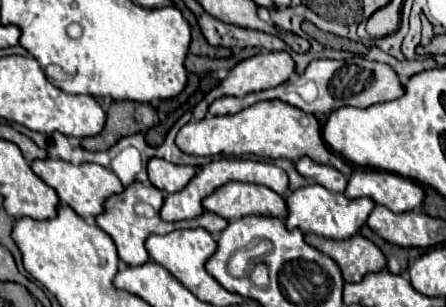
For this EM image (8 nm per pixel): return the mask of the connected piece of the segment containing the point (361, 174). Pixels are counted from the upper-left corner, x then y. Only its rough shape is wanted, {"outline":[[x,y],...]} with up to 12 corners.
{"outline":[[358,169],[348,199],[370,197],[394,213],[420,209],[424,189],[394,173]]}

